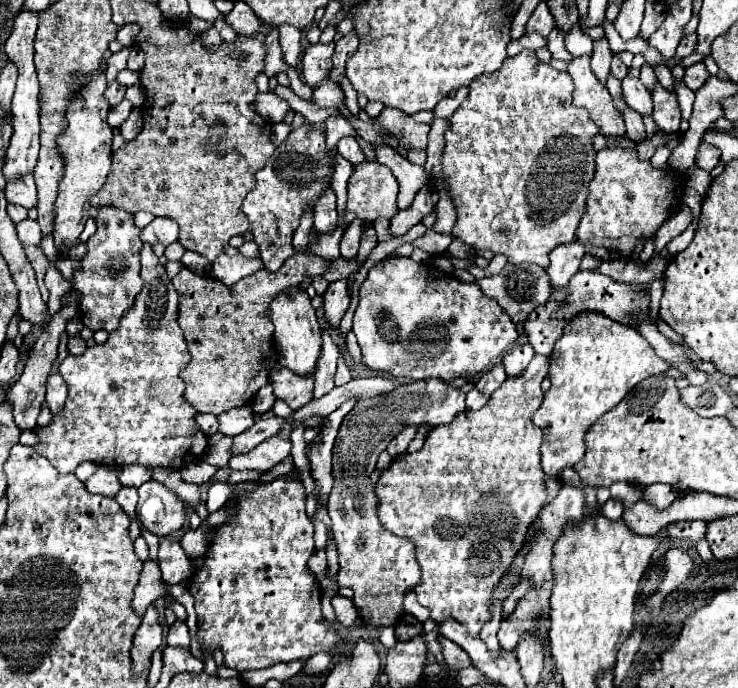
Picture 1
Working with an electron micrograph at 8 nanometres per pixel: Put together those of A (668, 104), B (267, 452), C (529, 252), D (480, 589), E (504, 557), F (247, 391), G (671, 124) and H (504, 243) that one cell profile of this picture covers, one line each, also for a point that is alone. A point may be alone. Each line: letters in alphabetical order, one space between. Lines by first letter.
A G
B
C H
D E
F

